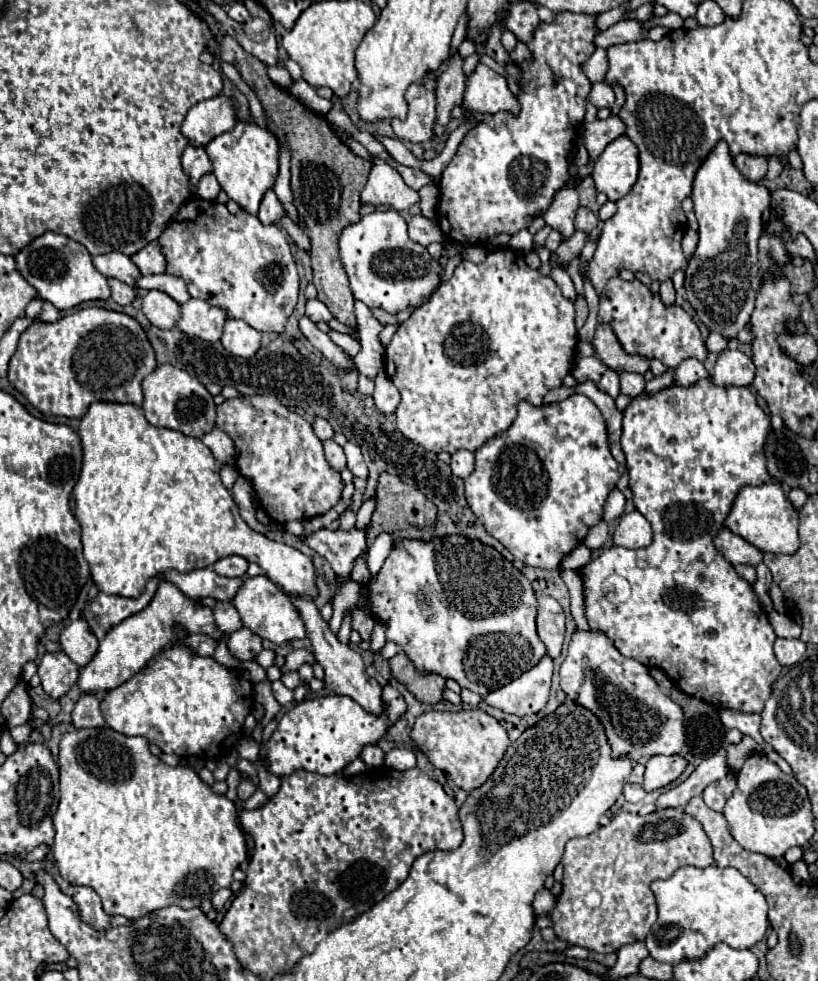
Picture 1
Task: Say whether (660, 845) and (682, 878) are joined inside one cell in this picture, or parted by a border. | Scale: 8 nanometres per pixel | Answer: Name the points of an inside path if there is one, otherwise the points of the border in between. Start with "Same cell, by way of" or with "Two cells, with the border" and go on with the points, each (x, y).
Two cells, with the border (645, 942), (651, 927), (655, 924), (658, 917), (656, 899), (650, 888), (651, 883), (659, 879), (671, 877), (681, 867), (705, 868), (715, 864)

